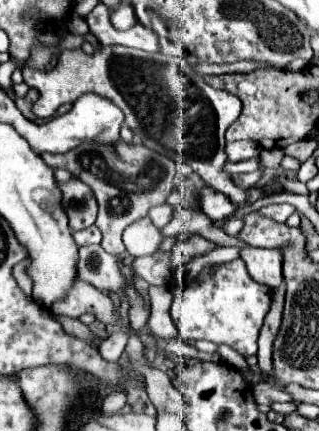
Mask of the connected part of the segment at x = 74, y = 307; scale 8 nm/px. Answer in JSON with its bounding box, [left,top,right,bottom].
[53,279,117,325]

